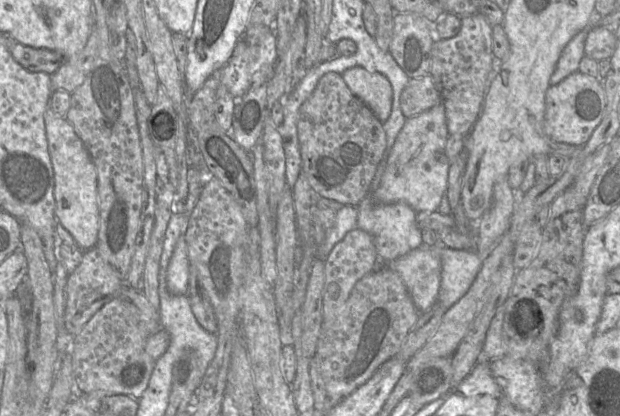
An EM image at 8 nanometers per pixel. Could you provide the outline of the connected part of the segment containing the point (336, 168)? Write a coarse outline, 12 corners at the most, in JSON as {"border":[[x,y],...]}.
{"border":[[340,74],[300,108],[302,171],[345,206],[369,196],[382,122]]}

